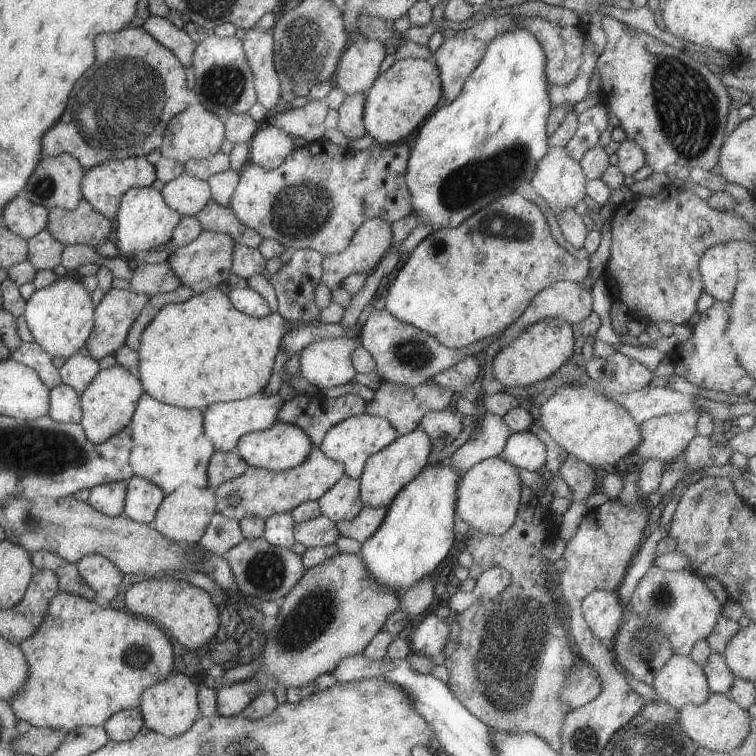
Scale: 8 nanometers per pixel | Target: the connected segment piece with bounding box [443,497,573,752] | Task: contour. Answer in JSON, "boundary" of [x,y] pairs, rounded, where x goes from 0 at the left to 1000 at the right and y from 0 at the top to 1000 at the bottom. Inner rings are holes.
{"boundary":[[[706,657],[696,667],[687,667],[681,690],[665,706],[655,709],[627,702],[615,717],[626,743],[649,743],[671,753],[676,770],[652,791],[630,794],[612,810],[597,815],[608,828],[608,840],[603,849],[604,857],[586,874],[586,880],[593,886],[590,903],[594,913],[642,960],[652,967],[709,971],[738,995],[743,983],[741,963],[747,946],[755,939],[742,929],[741,913],[758,881],[758,865],[753,860],[750,836],[734,815],[729,783],[718,772],[721,762],[731,753],[731,745],[716,734],[716,725],[735,718],[738,712],[739,694],[733,681],[729,675],[718,673],[710,657]]]}

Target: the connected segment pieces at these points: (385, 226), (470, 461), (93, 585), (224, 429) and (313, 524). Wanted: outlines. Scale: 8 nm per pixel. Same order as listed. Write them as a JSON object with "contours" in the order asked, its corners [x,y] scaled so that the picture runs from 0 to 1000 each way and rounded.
{"contours":[[[[496,287],[484,291],[475,298],[475,302],[470,303],[462,323],[451,333],[431,337],[426,341],[426,364],[423,365],[422,374],[431,378],[438,386],[446,380],[451,380],[450,376],[459,364],[491,361],[497,349],[504,344],[504,340],[511,336],[509,332],[513,324],[519,323],[521,321],[519,320],[515,295]]],[[[643,545],[635,558],[635,569],[626,582],[615,583],[594,606],[594,614],[614,628],[628,612],[663,601],[669,579],[677,573],[664,552]]],[[[118,731],[101,743],[101,750],[132,796],[143,799],[156,786],[161,757],[138,735]]],[[[345,519],[333,521],[317,530],[300,530],[296,533],[279,533],[269,544],[269,574],[282,589],[283,598],[300,598],[312,593],[313,583],[320,574],[347,570],[365,556],[366,542],[374,529],[369,522],[347,522]]],[[[427,680],[407,689],[389,692],[389,714],[405,725],[440,720],[448,709],[443,692]]]]}

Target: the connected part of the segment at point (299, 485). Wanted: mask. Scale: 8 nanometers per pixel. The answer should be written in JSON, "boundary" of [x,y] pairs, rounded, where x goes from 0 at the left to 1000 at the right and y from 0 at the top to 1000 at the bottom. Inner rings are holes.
{"boundary":[[[414,591],[405,607],[393,616],[373,623],[357,623],[328,618],[308,635],[283,644],[286,675],[290,680],[315,689],[321,684],[345,684],[384,676],[403,663],[419,663],[439,640],[455,628],[452,611],[433,606],[421,591]]]}

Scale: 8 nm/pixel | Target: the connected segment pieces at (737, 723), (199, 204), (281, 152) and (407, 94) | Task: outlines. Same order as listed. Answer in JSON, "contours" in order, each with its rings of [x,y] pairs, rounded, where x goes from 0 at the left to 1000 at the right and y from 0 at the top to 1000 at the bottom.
{"contours":[[[[939,917],[937,925],[926,933],[903,933],[897,938],[897,956],[919,987],[951,995],[962,995],[976,988],[992,966],[991,948],[985,938],[956,917]]],[[[242,228],[220,241],[212,255],[218,270],[239,287],[258,286],[278,263],[278,249],[272,239]]],[[[348,164],[331,183],[331,213],[353,225],[366,222],[390,196],[386,183],[369,168]]],[[[573,78],[524,79],[487,116],[480,139],[481,168],[493,188],[505,192],[529,189],[574,146],[583,130],[581,94]]]]}

